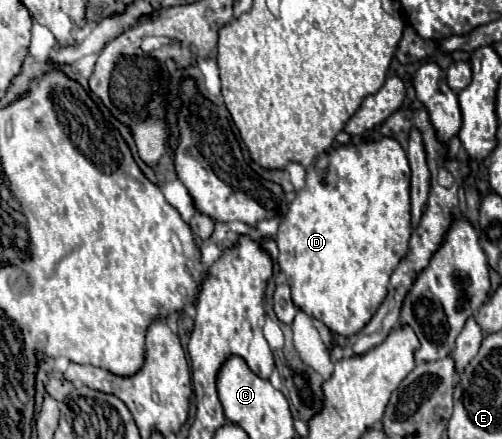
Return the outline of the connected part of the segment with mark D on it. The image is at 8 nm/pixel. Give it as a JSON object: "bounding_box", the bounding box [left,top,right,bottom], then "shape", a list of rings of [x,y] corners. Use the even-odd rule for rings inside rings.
{"bounding_box":[276,136,412,336],"shape":[[[380,136],[376,140],[360,142],[358,146],[356,144],[344,144],[344,146],[338,146],[334,150],[328,150],[328,152],[320,154],[316,158],[316,162],[308,168],[306,186],[296,192],[296,198],[288,206],[288,212],[282,218],[278,234],[276,234],[276,246],[280,250],[278,264],[280,264],[280,270],[286,274],[288,286],[292,290],[292,302],[300,310],[304,310],[308,316],[322,320],[332,332],[336,332],[340,336],[352,336],[352,334],[360,332],[366,326],[366,322],[372,318],[372,314],[378,310],[382,300],[386,298],[386,288],[388,288],[388,282],[390,282],[390,274],[398,266],[400,258],[406,254],[410,234],[412,234],[412,222],[410,222],[410,164],[408,164],[404,148],[400,146],[400,142],[396,138]]]}

